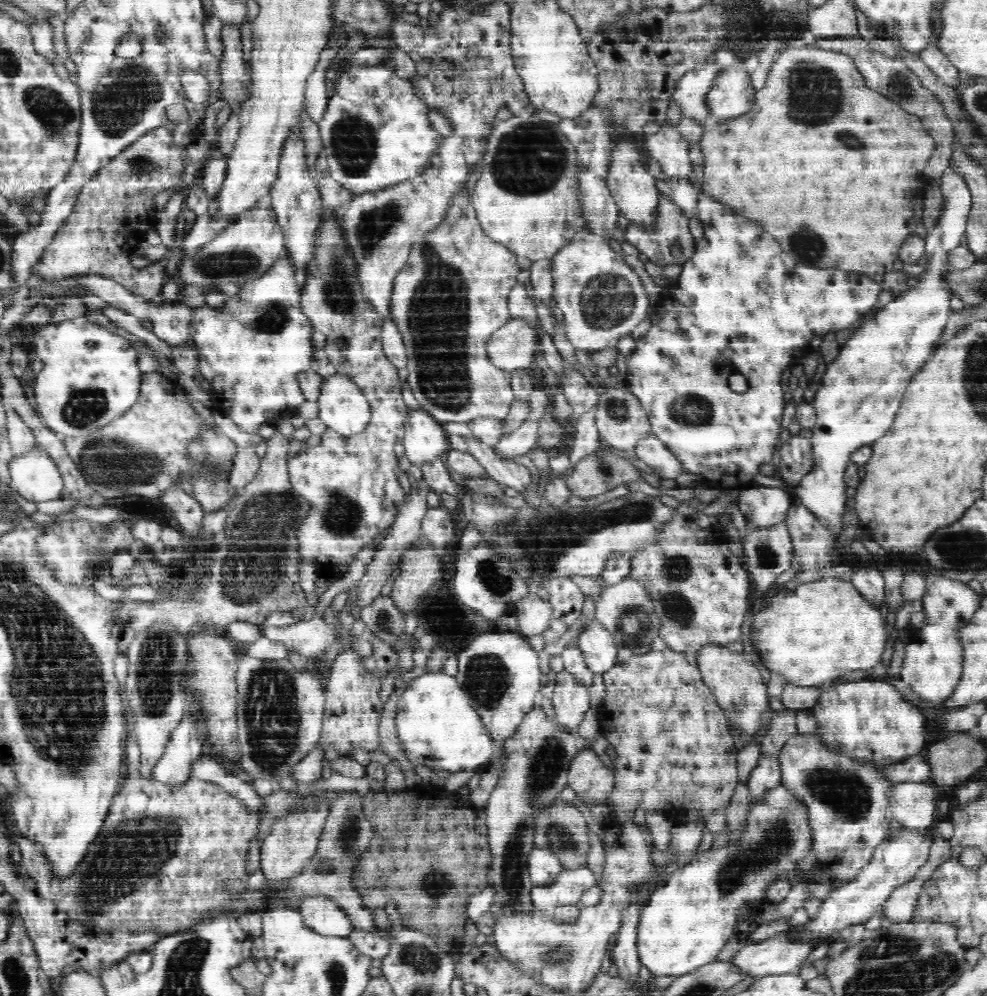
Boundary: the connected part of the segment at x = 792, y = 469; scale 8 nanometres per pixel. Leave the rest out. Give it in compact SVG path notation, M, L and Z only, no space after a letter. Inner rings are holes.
M805 430L790 435L785 444L781 443L779 470L785 482L795 486L800 484L804 474L812 468L812 449L809 432Z

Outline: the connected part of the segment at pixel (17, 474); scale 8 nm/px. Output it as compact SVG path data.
M38 446L32 452L13 457L9 471L10 486L22 498L32 502L56 500L64 488L56 465Z

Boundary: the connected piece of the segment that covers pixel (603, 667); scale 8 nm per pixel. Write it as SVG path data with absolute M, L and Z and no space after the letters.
M595 620L588 629L579 634L576 646L581 650L581 658L586 667L594 674L610 672L618 664L618 648L614 644L612 635L607 633Z

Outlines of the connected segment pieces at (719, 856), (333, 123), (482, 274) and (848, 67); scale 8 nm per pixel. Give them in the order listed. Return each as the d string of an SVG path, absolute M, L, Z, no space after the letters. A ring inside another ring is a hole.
M780 785L766 794L762 804L751 806L747 828L739 842L718 850L695 853L683 868L669 873L668 881L655 891L650 891L640 908L636 924L636 948L642 967L646 967L655 977L677 977L716 961L720 950L736 934L738 912L744 906L753 910L757 901L767 895L770 882L782 874L792 877L797 872L797 861L811 851L805 814L805 808Z
M385 62L376 66L348 66L345 63L338 71L340 78L334 85L330 84L327 110L319 121L319 135L332 177L347 191L360 194L382 192L424 176L446 138L430 124L428 113L431 109L426 98L418 95L409 78L400 77Z
M466 181L462 185L457 186L457 192L452 197L448 198L448 206L444 208L444 220L440 220L438 224L434 225L428 232L424 232L420 238L413 241L412 246L408 248L408 258L404 262L404 266L397 272L394 284L392 286L391 294L391 314L390 319L397 332L400 333L400 339L404 345L404 355L406 355L406 368L408 368L409 375L407 383L412 394L417 398L421 404L421 408L426 411L435 421L439 423L452 422L468 422L477 418L478 416L498 416L506 417L510 404L514 400L514 392L510 387L511 371L506 368L500 368L488 352L492 335L504 327L512 316L509 309L509 292L518 284L516 276L520 272L520 266L516 255L511 249L506 248L498 240L494 240L484 232L483 225L478 220L475 205L474 205L474 190L470 190L466 186Z
M804 46L804 48L782 48L778 56L774 56L774 64L768 74L768 80L765 86L755 91L752 109L742 116L736 116L734 120L720 121L712 130L705 130L699 142L700 153L702 153L703 178L698 188L709 198L714 199L717 203L730 206L728 210L736 212L737 215L752 219L758 222L764 230L768 230L774 238L780 243L780 246L788 254L796 258L796 262L808 262L820 268L840 268L848 271L861 272L871 277L876 282L882 282L882 276L898 268L899 248L902 246L906 236L910 234L910 226L914 222L912 214L912 194L918 192L918 186L922 186L922 170L925 170L928 164L928 158L936 152L934 139L925 130L921 118L907 110L902 109L899 103L890 100L884 93L872 90L860 75L860 72L854 68L852 60L844 54L826 51L813 46ZM718 146L724 146L728 150L728 156L722 152L716 152L714 158L710 152Z

